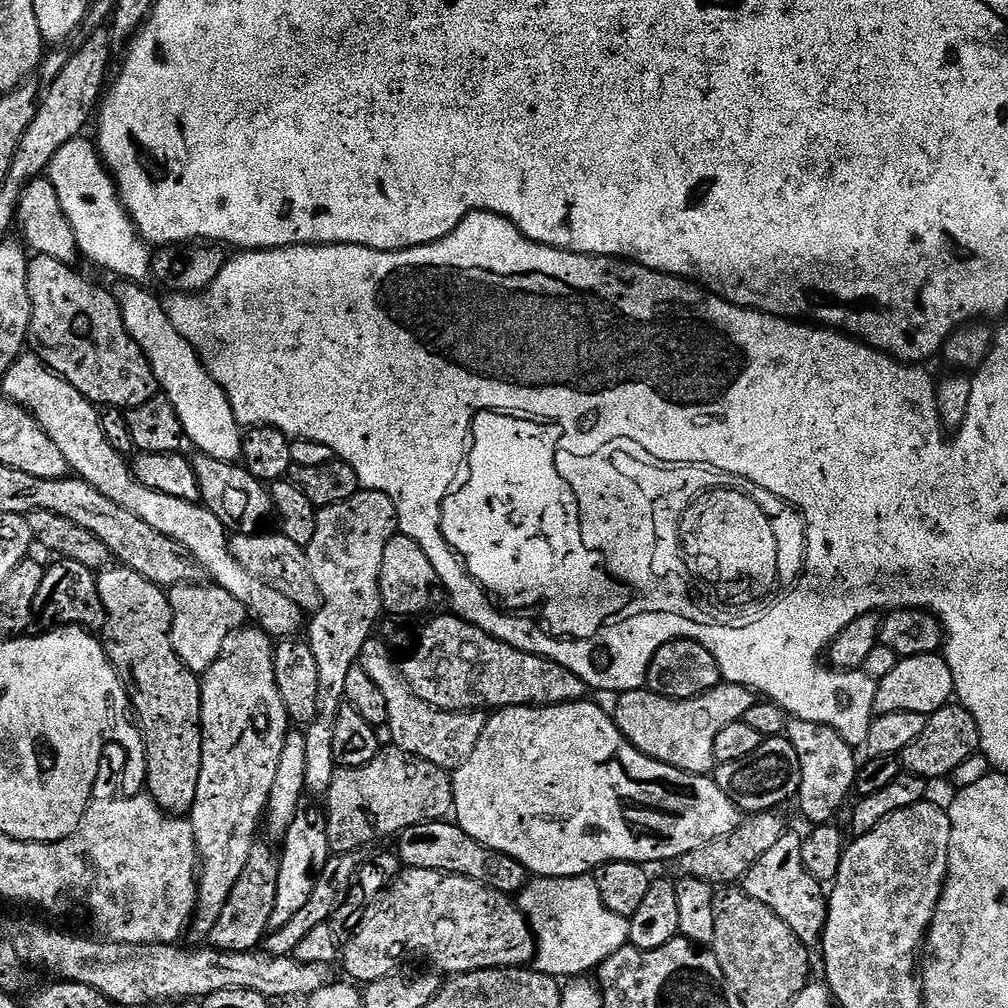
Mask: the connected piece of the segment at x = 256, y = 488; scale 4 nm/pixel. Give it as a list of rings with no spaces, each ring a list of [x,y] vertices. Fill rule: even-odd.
[[[201,454],[193,455],[191,462],[194,466],[194,474],[198,474],[203,507],[210,509],[229,533],[241,536],[253,535],[259,529],[256,527],[267,518],[268,512],[270,516],[273,511],[269,489],[261,480],[251,476],[239,463],[216,461]]]

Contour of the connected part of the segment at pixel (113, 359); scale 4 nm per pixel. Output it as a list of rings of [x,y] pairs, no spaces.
[[[33,255],[28,261],[28,289],[30,290],[30,302],[32,303],[32,326],[30,329],[30,348],[33,353],[40,357],[42,363],[52,372],[55,372],[79,394],[85,396],[89,403],[95,406],[103,406],[105,409],[119,408],[127,410],[142,406],[142,402],[150,402],[150,398],[157,395],[158,387],[154,376],[154,370],[151,369],[147,356],[135,342],[134,338],[127,333],[126,326],[123,324],[122,314],[119,310],[119,303],[112,296],[111,291],[106,287],[99,288],[96,284],[91,284],[86,277],[80,272],[75,272],[72,264],[63,264],[58,258],[50,258],[49,256]]]

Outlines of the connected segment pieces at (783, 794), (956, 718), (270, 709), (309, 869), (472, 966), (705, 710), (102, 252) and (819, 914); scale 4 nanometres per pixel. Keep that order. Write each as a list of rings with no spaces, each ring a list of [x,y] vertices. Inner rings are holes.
[[[774,736],[765,739],[754,754],[746,754],[746,758],[738,758],[738,762],[719,765],[715,769],[714,779],[722,794],[726,794],[726,798],[730,798],[741,813],[771,812],[800,791],[798,754],[784,736]]]
[[[950,702],[928,717],[926,730],[906,746],[898,759],[905,773],[935,782],[951,777],[962,762],[980,752],[980,735],[974,718],[958,702]]]
[[[245,626],[239,632],[234,632],[232,637],[228,639],[223,654],[211,664],[202,674],[200,681],[200,724],[202,726],[202,770],[198,778],[198,798],[194,802],[190,819],[192,829],[194,830],[194,838],[196,839],[196,848],[200,851],[200,859],[202,861],[200,871],[198,873],[198,887],[196,889],[196,910],[194,913],[194,923],[191,925],[191,935],[196,935],[197,941],[207,941],[210,930],[214,930],[214,922],[218,922],[218,914],[222,914],[222,906],[226,906],[226,898],[230,898],[230,890],[234,890],[234,886],[238,882],[238,878],[242,878],[242,870],[246,870],[246,862],[250,858],[253,848],[258,843],[256,831],[261,831],[262,821],[266,816],[268,799],[270,798],[270,790],[274,790],[274,778],[278,775],[278,758],[282,758],[282,750],[284,743],[290,731],[290,721],[286,714],[286,706],[282,702],[282,694],[278,694],[278,682],[276,681],[276,663],[274,662],[273,637],[264,632],[258,626]]]
[[[316,808],[302,810],[290,822],[290,830],[282,841],[284,853],[279,853],[280,869],[278,870],[278,894],[274,894],[274,910],[270,913],[269,929],[279,930],[286,926],[302,905],[310,899],[310,893],[314,890],[316,879],[322,874],[326,866],[330,849],[328,846],[328,817],[323,811]]]
[[[404,868],[387,885],[385,892],[388,893],[373,908],[371,905],[367,909],[363,917],[365,920],[361,919],[355,925],[356,933],[354,928],[347,937],[348,945],[342,948],[342,964],[344,960],[344,972],[348,975],[345,977],[357,985],[363,986],[393,975],[397,971],[396,960],[403,958],[404,951],[421,952],[437,968],[433,968],[437,973],[448,972],[452,976],[487,968],[522,968],[536,959],[536,938],[532,935],[527,918],[517,907],[517,901],[470,878],[452,876],[449,872],[438,870]]]
[[[721,682],[714,690],[689,700],[671,700],[649,692],[647,687],[622,692],[615,697],[614,719],[618,730],[642,754],[683,772],[707,776],[717,767],[714,742],[718,733],[734,722],[744,719],[746,710],[758,703],[751,688]]]
[[[78,135],[66,142],[66,146],[62,146],[58,154],[54,154],[46,173],[47,180],[58,192],[58,202],[62,204],[62,210],[74,230],[79,255],[93,260],[98,267],[113,272],[116,278],[147,281],[153,253],[120,201],[116,181],[106,171],[97,145],[91,139],[84,139],[83,135]]]
[[[792,830],[785,831],[782,838],[767,852],[758,858],[758,862],[744,876],[742,887],[750,898],[758,898],[762,906],[770,906],[798,939],[806,945],[815,946],[821,943],[824,927],[828,921],[828,896],[826,888],[815,880],[802,862],[802,839],[795,836]],[[825,888],[825,892],[824,892]]]

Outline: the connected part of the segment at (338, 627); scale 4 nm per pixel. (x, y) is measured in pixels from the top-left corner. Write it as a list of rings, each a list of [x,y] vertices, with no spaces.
[[[361,490],[346,502],[319,509],[316,514],[318,527],[314,529],[314,539],[307,546],[308,572],[310,580],[316,583],[324,605],[320,612],[312,616],[312,625],[308,628],[306,643],[314,650],[314,659],[318,662],[318,714],[312,724],[303,729],[306,738],[306,784],[305,789],[320,798],[327,797],[332,776],[337,770],[334,762],[334,722],[340,713],[341,704],[345,703],[346,678],[350,670],[357,667],[366,642],[373,639],[376,623],[382,617],[384,603],[380,597],[380,575],[382,574],[382,554],[386,551],[386,542],[397,535],[398,525],[394,502],[381,492]]]

